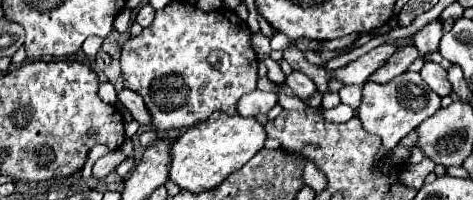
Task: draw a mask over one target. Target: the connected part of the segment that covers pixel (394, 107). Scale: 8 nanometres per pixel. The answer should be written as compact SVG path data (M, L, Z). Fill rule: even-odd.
M405 71L403 75L397 75L391 83L371 83L367 81L363 87L363 99L357 107L357 117L363 123L363 129L367 133L375 133L383 139L383 147L391 149L395 147L409 131L421 125L427 117L431 117L441 107L441 97L423 83L419 73Z

